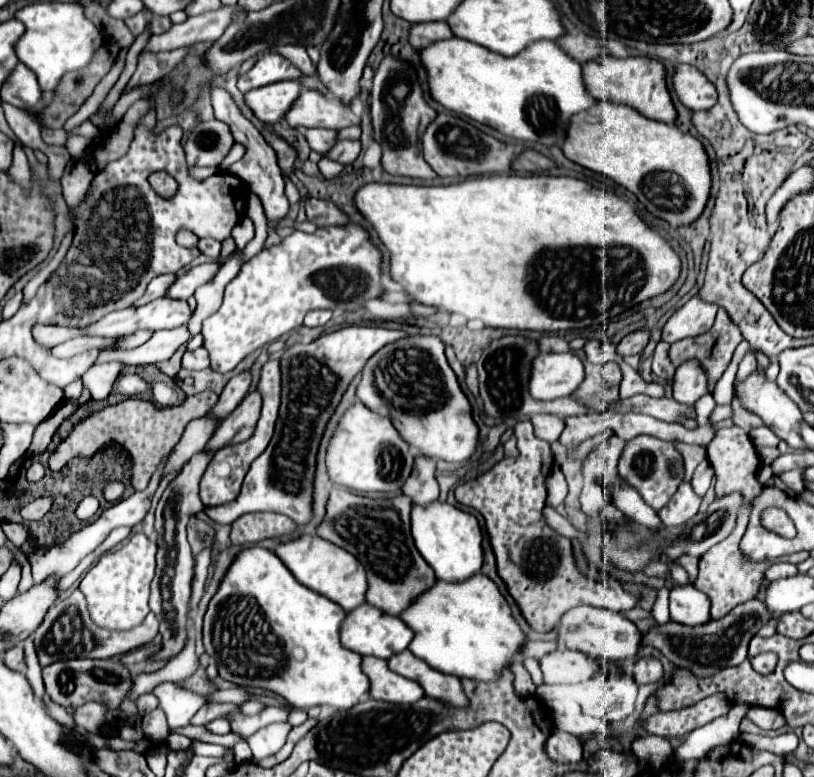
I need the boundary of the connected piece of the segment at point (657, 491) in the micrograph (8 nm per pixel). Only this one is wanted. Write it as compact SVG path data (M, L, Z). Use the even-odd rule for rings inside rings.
M640 435L628 441L622 459L618 463L618 471L652 509L660 511L674 497L680 481L684 479L684 461L672 443L650 435Z

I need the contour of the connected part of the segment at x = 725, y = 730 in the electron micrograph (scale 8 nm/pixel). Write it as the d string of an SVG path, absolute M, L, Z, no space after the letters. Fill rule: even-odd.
M732 705L732 709L724 715L718 717L716 721L710 721L705 726L698 728L690 735L688 739L676 749L676 761L684 759L696 759L706 755L712 747L720 747L726 743L732 743L738 739L738 723L745 717L748 705ZM734 725L734 727L730 727Z

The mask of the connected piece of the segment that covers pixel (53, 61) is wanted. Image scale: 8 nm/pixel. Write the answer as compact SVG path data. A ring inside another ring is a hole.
M28 3L16 13L16 19L26 25L26 33L16 45L18 59L36 73L42 91L56 91L66 73L86 69L100 45L108 45L108 39L100 35L100 29L86 17L84 7L78 3Z

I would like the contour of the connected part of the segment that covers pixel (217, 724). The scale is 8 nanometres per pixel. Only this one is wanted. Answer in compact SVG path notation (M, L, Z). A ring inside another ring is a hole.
M224 715L224 717L220 717L220 719L214 719L214 721L212 721L212 723L208 723L206 727L208 727L208 730L212 733L224 735L224 733L228 733L228 731L230 731L230 717L228 717L228 715Z

